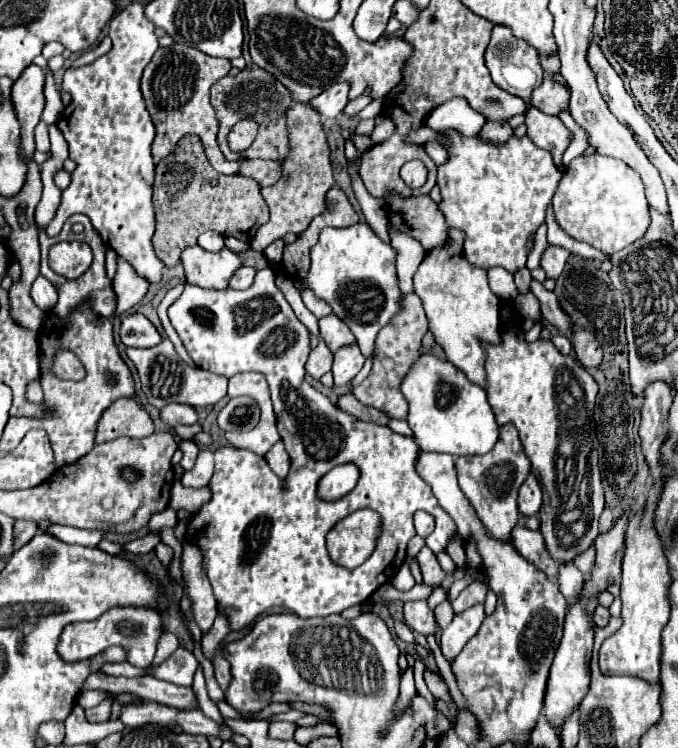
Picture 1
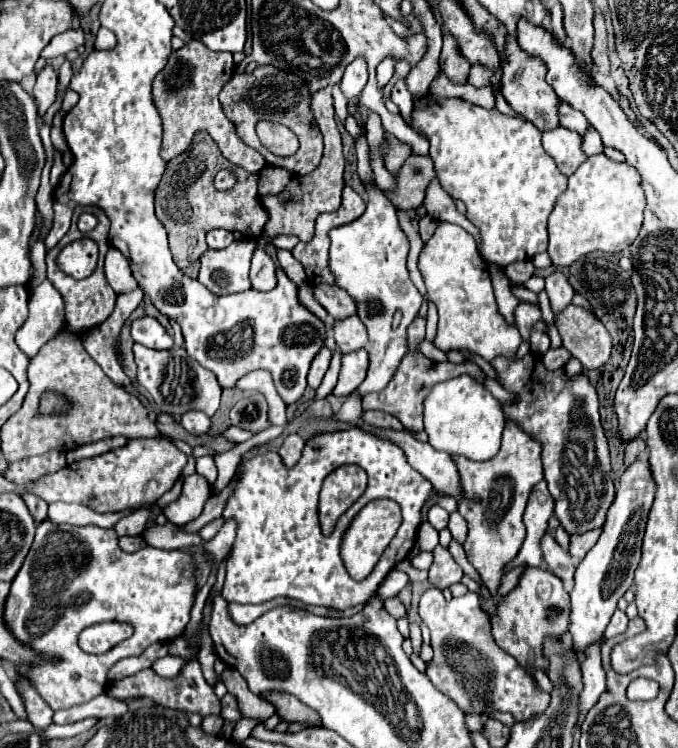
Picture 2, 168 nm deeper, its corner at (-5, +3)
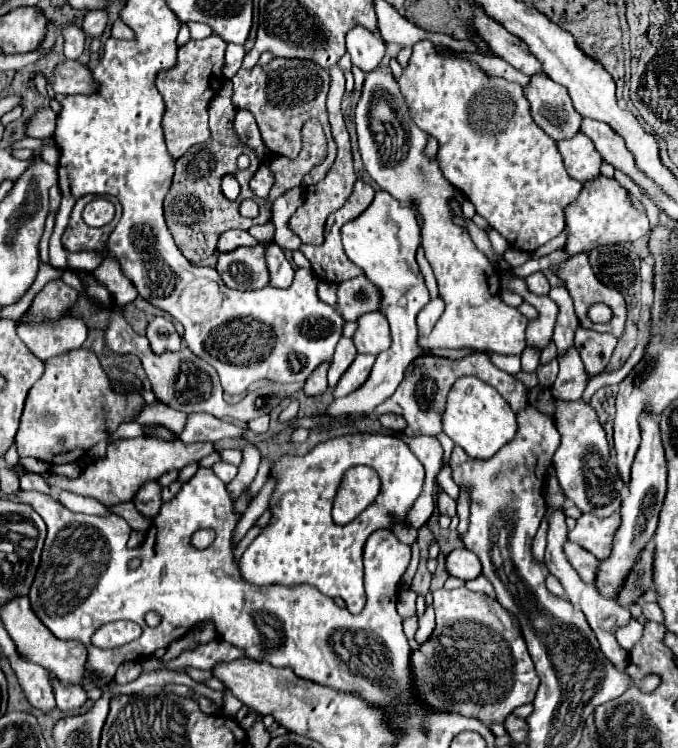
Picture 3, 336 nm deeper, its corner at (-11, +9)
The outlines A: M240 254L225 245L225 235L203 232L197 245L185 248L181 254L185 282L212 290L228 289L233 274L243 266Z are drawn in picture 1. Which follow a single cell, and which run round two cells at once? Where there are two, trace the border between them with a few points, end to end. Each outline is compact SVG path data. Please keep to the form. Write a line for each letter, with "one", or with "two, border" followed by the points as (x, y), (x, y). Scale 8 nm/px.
A: two, border (224, 244), (218, 251), (207, 251), (196, 245)

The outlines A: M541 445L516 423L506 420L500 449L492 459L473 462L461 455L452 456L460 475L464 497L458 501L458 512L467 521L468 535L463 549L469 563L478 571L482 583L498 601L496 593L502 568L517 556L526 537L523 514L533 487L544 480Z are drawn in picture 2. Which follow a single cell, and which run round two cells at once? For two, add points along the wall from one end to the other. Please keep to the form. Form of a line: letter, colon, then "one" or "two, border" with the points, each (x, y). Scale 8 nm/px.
A: one

